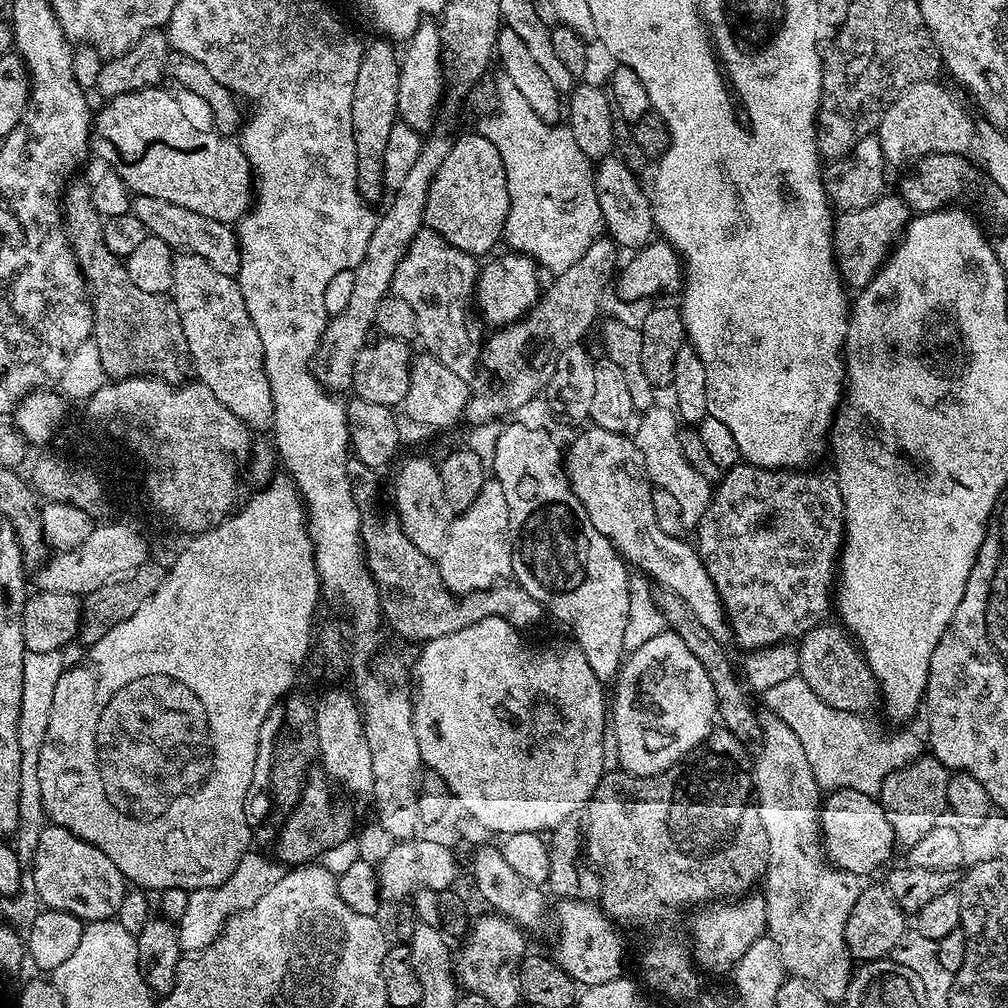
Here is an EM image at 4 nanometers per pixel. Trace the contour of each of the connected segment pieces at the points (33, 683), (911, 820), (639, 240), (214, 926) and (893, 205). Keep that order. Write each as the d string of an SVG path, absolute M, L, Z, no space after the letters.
M63 651L28 652L24 657L22 714L20 715L20 749L22 750L20 817L32 816L32 820L46 820L42 802L42 786L38 786L38 754L42 754L46 726L50 726L50 705L54 703L54 690L58 687L58 678L62 678L66 667L64 655Z
M921 754L912 763L894 769L882 782L878 799L896 836L896 844L902 846L901 849L910 849L916 842L926 838L926 834L930 834L930 830L943 817L940 815L945 815L949 775L949 769L938 763L935 756Z
M609 154L597 163L593 171L593 185L598 208L607 235L621 248L638 250L648 244L653 237L655 224L653 222L651 199L640 188L635 173L627 168L622 158Z
M249 850L245 852L234 874L230 874L226 882L213 888L191 889L188 909L182 921L182 948L185 953L202 952L206 946L214 943L220 931L224 929L225 922L234 913L254 906L254 902L258 902L258 898L262 898L262 894L266 894L266 890L270 890L270 886L280 880L281 865L269 860L262 853Z
M885 194L870 206L857 212L840 212L835 217L832 230L834 255L840 275L853 289L865 288L877 268L884 263L902 233L907 229L910 219L908 204L899 195Z

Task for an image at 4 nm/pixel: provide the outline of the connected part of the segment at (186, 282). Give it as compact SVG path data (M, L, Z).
M185 251L175 257L172 265L170 296L176 302L195 379L205 384L241 424L249 429L271 429L272 395L264 373L262 340L254 330L254 322L250 322L239 283L200 256Z

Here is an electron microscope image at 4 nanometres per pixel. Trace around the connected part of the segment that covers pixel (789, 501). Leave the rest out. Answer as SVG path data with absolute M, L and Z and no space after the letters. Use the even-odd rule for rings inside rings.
M741 462L727 469L720 477L720 483L715 485L712 501L702 514L700 523L695 525L695 547L700 553L700 561L710 574L714 586L724 604L724 614L728 617L731 635L747 650L760 650L765 646L776 646L779 640L799 638L811 628L817 627L825 619L824 611L830 608L830 593L834 588L834 569L838 564L840 546L844 543L844 507L842 494L836 485L835 475L828 472L804 472L808 470L777 470L774 468L757 468L755 464Z

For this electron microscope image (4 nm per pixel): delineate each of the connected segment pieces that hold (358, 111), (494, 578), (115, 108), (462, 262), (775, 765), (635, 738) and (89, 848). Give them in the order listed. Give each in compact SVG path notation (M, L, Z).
M387 39L376 41L365 47L362 62L358 66L358 78L354 78L354 102L352 103L352 129L354 130L354 154L358 158L358 190L365 202L373 202L386 192L384 187L384 155L386 141L390 139L390 130L398 122L396 102L398 100L398 82L400 81L400 61L398 52Z
M495 478L485 479L482 490L478 490L478 498L448 525L438 567L442 582L453 594L485 592L512 576L510 506L506 506L506 494Z
M149 86L136 92L118 94L105 104L108 105L101 112L95 113L90 148L94 156L105 160L114 169L119 183L129 193L161 199L229 226L235 225L249 211L254 200L254 177L239 143L232 141L231 144L227 135L195 128L180 109L179 102L164 86Z
M424 226L398 262L390 287L391 295L402 298L414 310L416 336L424 343L423 351L466 381L473 379L476 364L478 368L482 360L482 336L480 340L480 332L468 313L477 275L477 257L450 246L437 232Z
M768 714L765 717L765 720L759 721L758 724L758 745L760 744L760 749L754 752L754 799L756 805L760 808L762 830L766 830L766 838L768 839L768 870L766 873L768 885L762 889L764 905L766 906L766 922L768 923L766 935L778 945L778 954L782 954L784 967L795 979L805 980L807 984L814 986L814 990L818 990L818 994L822 994L824 1000L839 1002L848 994L848 983L852 981L854 971L854 961L848 955L848 943L844 941L844 924L850 918L850 910L854 910L854 902L858 902L862 880L853 872L841 872L828 863L823 847L821 847L822 837L818 819L818 809L822 804L822 789L816 783L814 770L810 770L810 762L806 762L806 750L802 750L802 744L798 742L798 738L794 738L794 732L782 723L777 716Z
M667 630L658 634L658 638L650 638L650 642L642 642L642 646L638 646L638 650L634 650L621 663L614 687L616 701L610 704L610 732L616 735L619 767L635 776L653 776L683 760L704 743L717 719L714 686L710 686L710 678L706 678L702 662L690 654L678 634Z
M49 823L41 830L30 871L32 884L45 909L62 911L83 922L91 922L113 919L122 906L126 881L118 866L114 866L114 862L110 862L102 850L57 824Z

